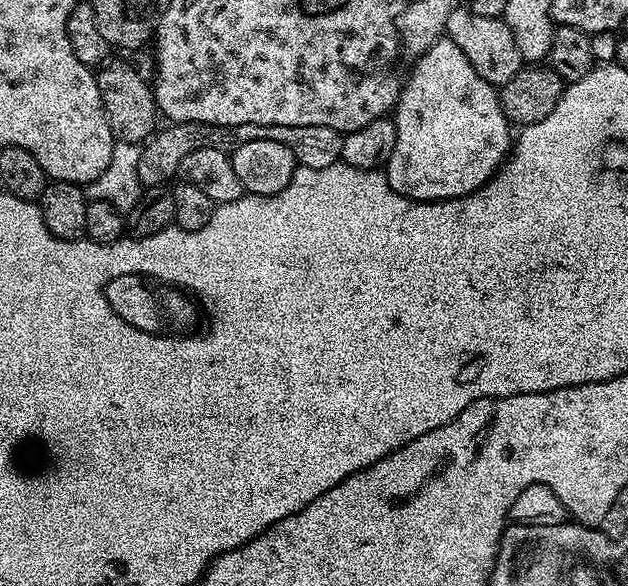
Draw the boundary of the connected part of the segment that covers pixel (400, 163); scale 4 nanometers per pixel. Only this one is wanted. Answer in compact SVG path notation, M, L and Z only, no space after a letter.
M447 37L438 39L437 43L428 47L414 63L417 64L414 65L409 80L403 83L399 91L395 108L395 122L397 124L395 149L391 149L391 157L389 162L385 164L383 173L389 178L391 189L395 189L395 193L408 199L417 199L420 203L436 203L439 199L460 199L462 195L469 195L472 191L481 188L493 176L493 172L501 166L506 156L510 154L511 135L509 139L509 130L511 130L511 124L505 118L501 108L501 96L498 88L494 87L492 83L483 81L483 77L479 77L479 73L475 73L475 69L471 69L471 61L467 61L467 57L463 57L463 53L459 50L459 45L455 45L455 41L451 41Z

